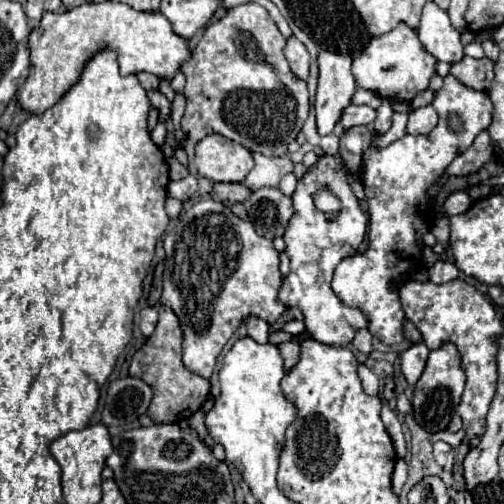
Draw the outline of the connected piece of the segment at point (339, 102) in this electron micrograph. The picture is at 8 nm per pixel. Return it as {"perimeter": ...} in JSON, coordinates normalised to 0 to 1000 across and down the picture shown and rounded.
{"perimeter":[[[641,99],[633,107],[633,171],[625,194],[629,258],[637,270],[661,262],[681,218],[696,206],[704,175],[696,115]]]}

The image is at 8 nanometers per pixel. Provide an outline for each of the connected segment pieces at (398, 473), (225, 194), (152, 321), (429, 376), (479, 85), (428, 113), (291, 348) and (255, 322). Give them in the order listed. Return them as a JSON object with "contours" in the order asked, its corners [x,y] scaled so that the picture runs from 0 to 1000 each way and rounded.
{"contours":[[[[792,909],[784,921],[784,937],[780,937],[780,972],[788,980],[796,980],[796,964],[804,960],[804,952],[808,952],[808,917]]],[[[474,361],[474,365],[427,365],[427,385],[446,409],[462,409],[466,401],[482,401],[498,389],[498,377]]],[[[312,603],[312,607],[292,607],[292,611],[284,611],[280,615],[280,639],[276,639],[276,651],[280,651],[280,659],[284,659],[284,667],[288,671],[296,671],[300,663],[304,663],[304,655],[308,655],[308,643],[312,643],[312,615],[315,615],[315,607],[319,603]]],[[[879,679],[875,690],[855,694],[847,710],[847,726],[839,734],[839,746],[823,762],[819,782],[819,821],[823,833],[847,853],[847,857],[871,857],[883,853],[895,837],[895,825],[903,821],[915,782],[923,766],[923,738],[915,730],[915,702],[899,679]]],[[[923,111],[919,123],[907,123],[903,131],[895,131],[891,147],[899,147],[927,175],[970,179],[978,163],[978,127],[970,115],[942,119],[942,115]]],[[[839,210],[839,214],[827,214],[812,226],[812,242],[808,242],[808,262],[819,266],[819,270],[831,270],[831,266],[855,266],[863,258],[871,242],[871,230],[863,222],[859,210]]],[[[569,679],[569,683],[558,683],[554,687],[558,702],[562,702],[562,714],[565,714],[565,730],[577,734],[589,718],[593,718],[593,706],[597,706],[597,687],[589,679]]],[[[494,631],[490,635],[490,667],[502,671],[514,683],[526,683],[534,671],[534,647],[530,639],[514,635],[514,631]]]]}

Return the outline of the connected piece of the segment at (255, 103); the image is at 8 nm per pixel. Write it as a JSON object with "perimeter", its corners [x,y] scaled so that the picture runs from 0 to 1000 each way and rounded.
{"perimeter":[[[478,8],[458,16],[438,40],[423,44],[407,60],[379,115],[359,127],[359,143],[371,151],[371,171],[363,183],[371,194],[371,214],[359,238],[367,270],[395,282],[415,266],[438,266],[522,310],[569,306],[569,290],[589,274],[601,242],[609,238],[613,179],[605,163],[593,163],[593,155],[577,147],[562,107],[565,87],[569,79],[558,71],[550,48],[514,8]]]}

